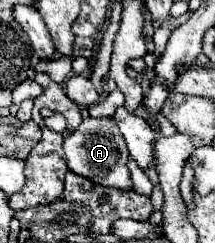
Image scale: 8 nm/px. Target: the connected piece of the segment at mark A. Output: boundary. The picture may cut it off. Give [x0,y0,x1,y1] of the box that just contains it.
[64,118,130,190]

